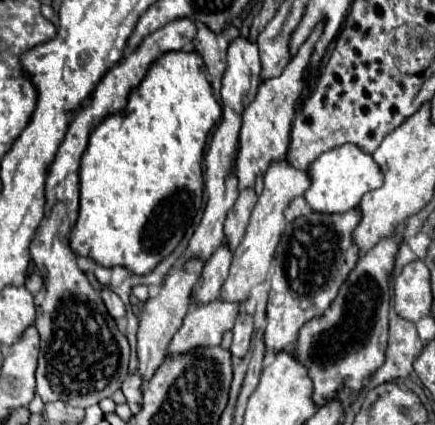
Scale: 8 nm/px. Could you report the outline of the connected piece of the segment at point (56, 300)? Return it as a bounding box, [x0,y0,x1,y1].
[30,17,196,407]

